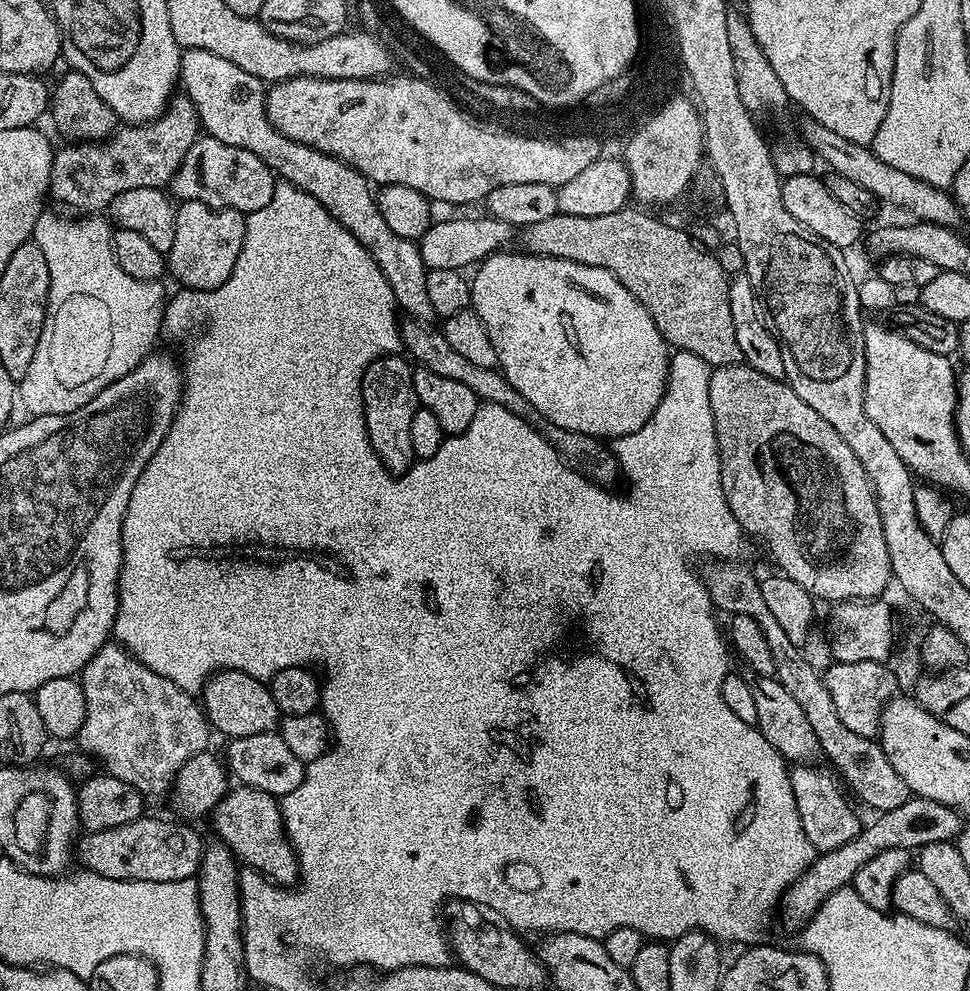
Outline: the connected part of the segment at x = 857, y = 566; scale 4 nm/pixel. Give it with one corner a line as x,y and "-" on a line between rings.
727,364
721,368
713,368
710,374
710,410
714,414
714,430
716,431
716,445
720,451
720,481
722,490
726,494
726,502
730,506
730,514
738,518
740,529
749,537
757,536
766,547
772,551
772,560
777,564
779,571
798,582
817,601
832,600
871,600
881,595
880,591
887,586
888,580
893,579
890,550
886,550
886,534
882,530
882,518
878,514
878,502
872,489
870,478
866,470
862,470
862,462
850,446
838,435
838,430
818,414
784,380
766,378
766,374
758,374
748,364

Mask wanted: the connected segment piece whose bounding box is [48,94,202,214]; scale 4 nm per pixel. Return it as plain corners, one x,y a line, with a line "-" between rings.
187,94
173,95
169,100
167,108
164,113
158,117
157,120
152,120
148,124
130,124
127,126
117,127
116,131
106,140
99,142
68,142
63,146
65,148
57,147
52,158
52,169
50,170
50,182
48,187
50,189
51,199
56,199
58,203
65,204
68,208
73,208
73,213
76,214
100,214
105,210
111,209
114,198
118,198
118,194
126,194
126,190
138,190
139,188
164,188
171,185
174,174
178,170
178,166
182,166
182,158
186,158
186,150
190,150
192,143
198,139
202,132
202,125
200,122
200,115
196,112
196,107
191,98

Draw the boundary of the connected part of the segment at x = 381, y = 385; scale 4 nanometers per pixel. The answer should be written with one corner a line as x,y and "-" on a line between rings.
403,355
379,356
374,362
370,362
370,366
366,366
360,380
364,425
368,437
380,461
387,466
388,471
397,474
407,472
416,460
414,445
410,442
410,422
414,422
418,407
413,371
413,365

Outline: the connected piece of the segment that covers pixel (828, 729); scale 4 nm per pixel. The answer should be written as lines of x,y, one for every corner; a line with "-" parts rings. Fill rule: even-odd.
740,562
712,563
716,564
705,566
702,579
712,599
713,609
721,613
728,612
727,614
746,614
754,618
754,622
758,622
762,634
766,634
770,654
774,654
776,679
782,682
782,686
786,686
786,690
790,690
790,695
798,702
798,706
802,706
806,719
810,722
810,730
814,730
814,738
818,738
820,743
823,759
829,760
827,763
834,769
835,775
843,782
847,791
853,797
856,795
862,803
876,808
877,813
902,806
902,802
910,799
906,782
902,782
902,774
898,774
898,770
890,766
890,758
886,758
886,754
873,737
854,734
854,730
846,730
846,726
842,726
842,718
838,718
838,710
834,710
830,690
826,690
821,673
812,669
811,662
800,653
803,651
792,644
790,638
786,638
782,625
774,619
774,614
770,614
766,602
762,599
758,576
750,569
736,564

